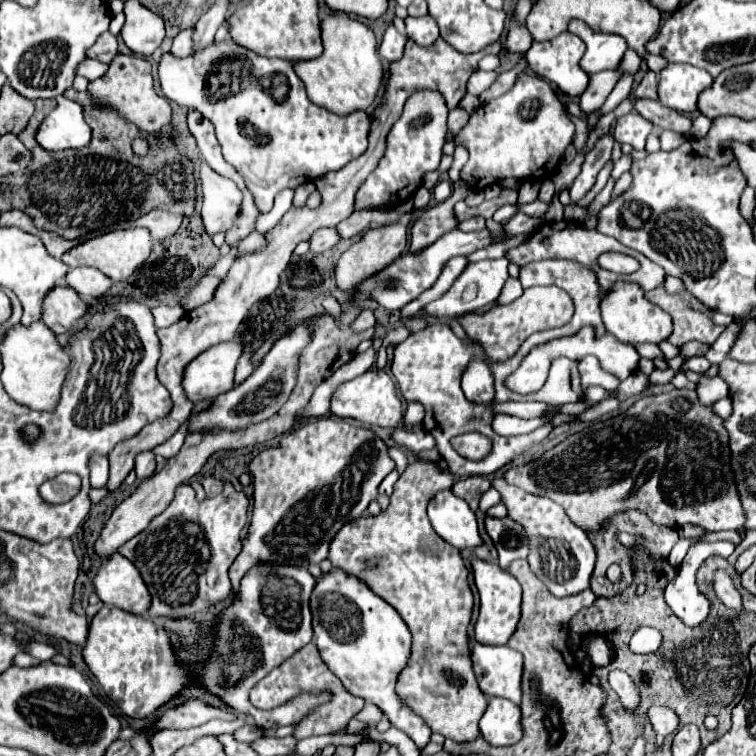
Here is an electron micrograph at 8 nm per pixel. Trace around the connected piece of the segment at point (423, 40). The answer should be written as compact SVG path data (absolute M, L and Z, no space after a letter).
M423 16L423 18L405 18L405 26L407 26L407 34L409 38L419 44L419 46L433 46L435 40L439 38L439 28L435 24L435 20L431 16Z

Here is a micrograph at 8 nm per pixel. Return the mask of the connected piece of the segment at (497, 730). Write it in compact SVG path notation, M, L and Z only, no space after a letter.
M489 698L487 712L481 722L481 736L493 746L511 746L523 738L521 710L503 698Z

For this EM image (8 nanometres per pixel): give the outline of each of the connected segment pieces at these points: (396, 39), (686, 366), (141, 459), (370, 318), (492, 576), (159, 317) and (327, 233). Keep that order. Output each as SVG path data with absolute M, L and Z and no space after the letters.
M389 26L385 36L383 36L383 44L379 46L379 56L385 58L387 62L393 62L393 60L399 60L403 56L403 50L405 50L405 38L395 30L395 26Z
M693 356L693 358L687 358L681 366L683 372L691 370L691 372L697 372L697 374L703 374L707 368L711 366L711 362L705 358L705 356Z
M141 452L135 460L135 474L137 474L137 480L147 480L155 474L155 454L153 452Z
M366 309L363 310L357 319L351 324L351 328L356 332L360 332L362 330L374 327L375 324L376 320L373 310Z
M473 558L471 566L475 574L475 586L481 596L479 620L475 624L475 640L487 646L503 646L509 642L509 638L517 630L517 624L521 618L521 584L495 562Z
M157 306L151 310L153 318L155 318L155 326L157 328L165 328L171 326L175 322L179 322L185 314L185 310L181 306Z
M319 228L315 236L311 236L311 252L319 254L333 248L341 240L337 228Z

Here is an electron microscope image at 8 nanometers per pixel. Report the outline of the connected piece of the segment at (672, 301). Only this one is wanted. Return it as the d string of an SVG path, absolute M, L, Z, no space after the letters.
M663 286L647 292L647 300L661 306L667 314L673 318L673 332L671 338L667 338L673 346L681 346L685 342L697 340L703 344L713 344L719 334L725 330L725 326L713 324L713 320L701 312L691 310L681 298L669 294Z

